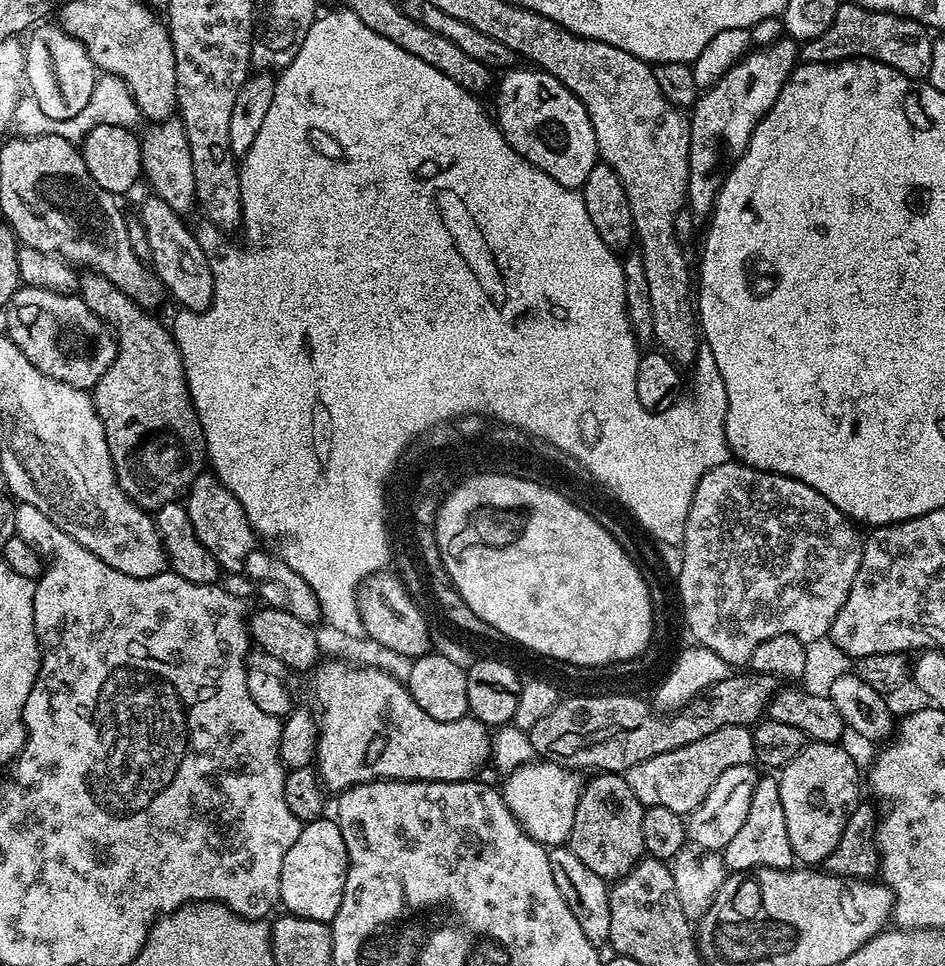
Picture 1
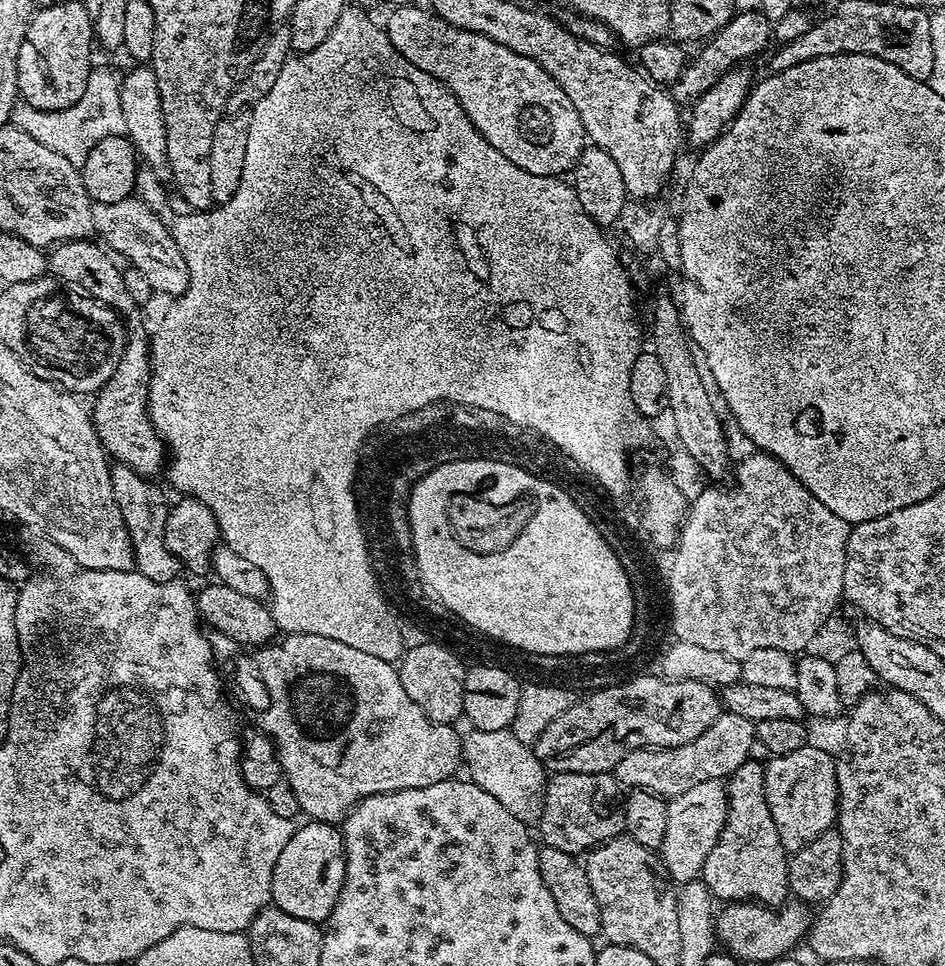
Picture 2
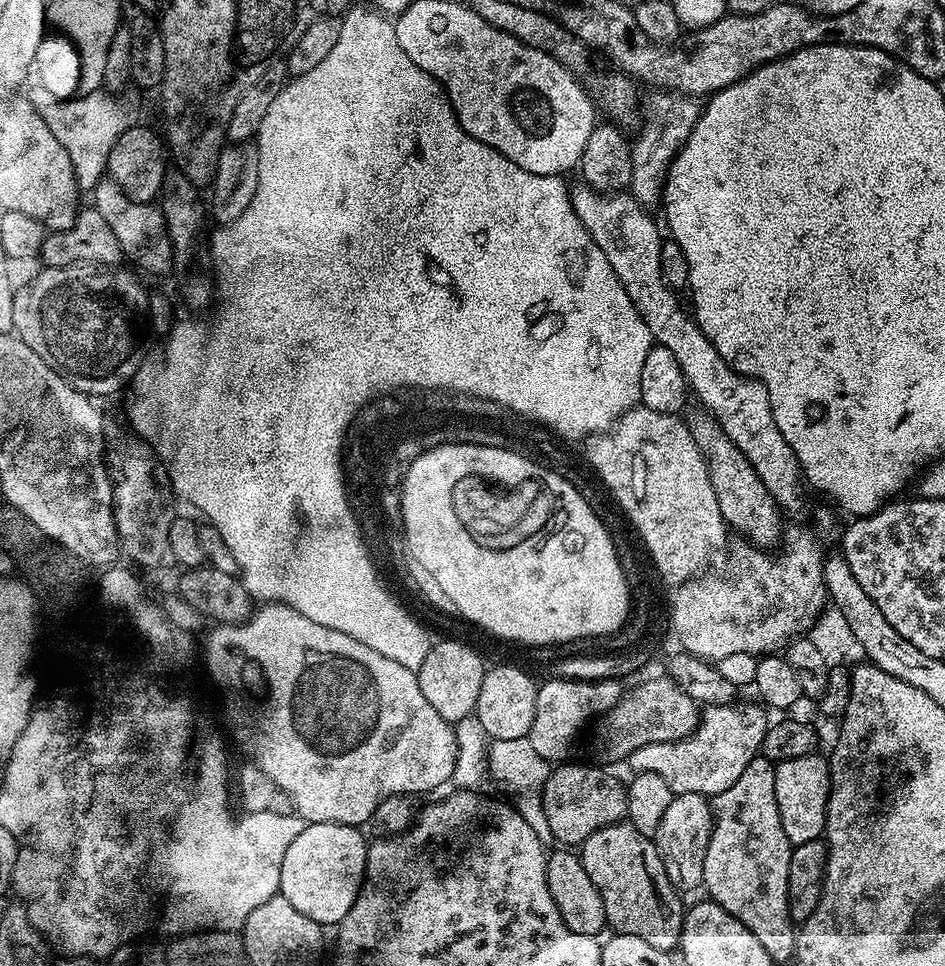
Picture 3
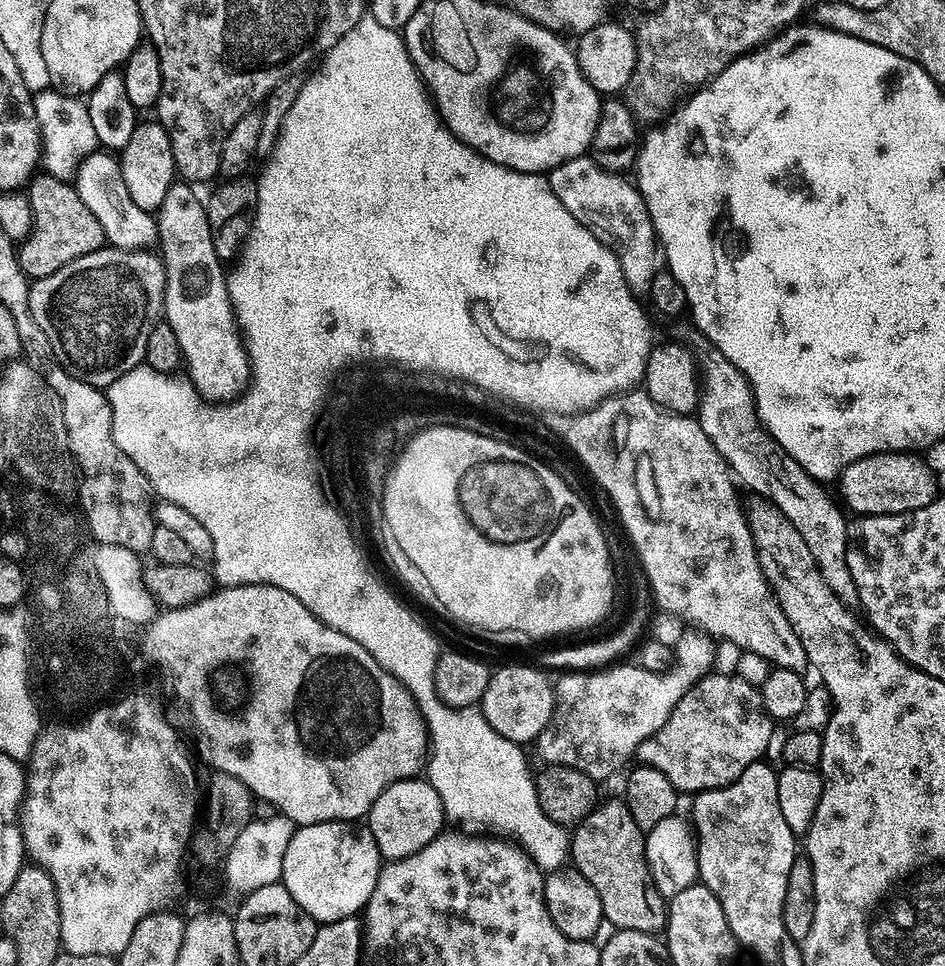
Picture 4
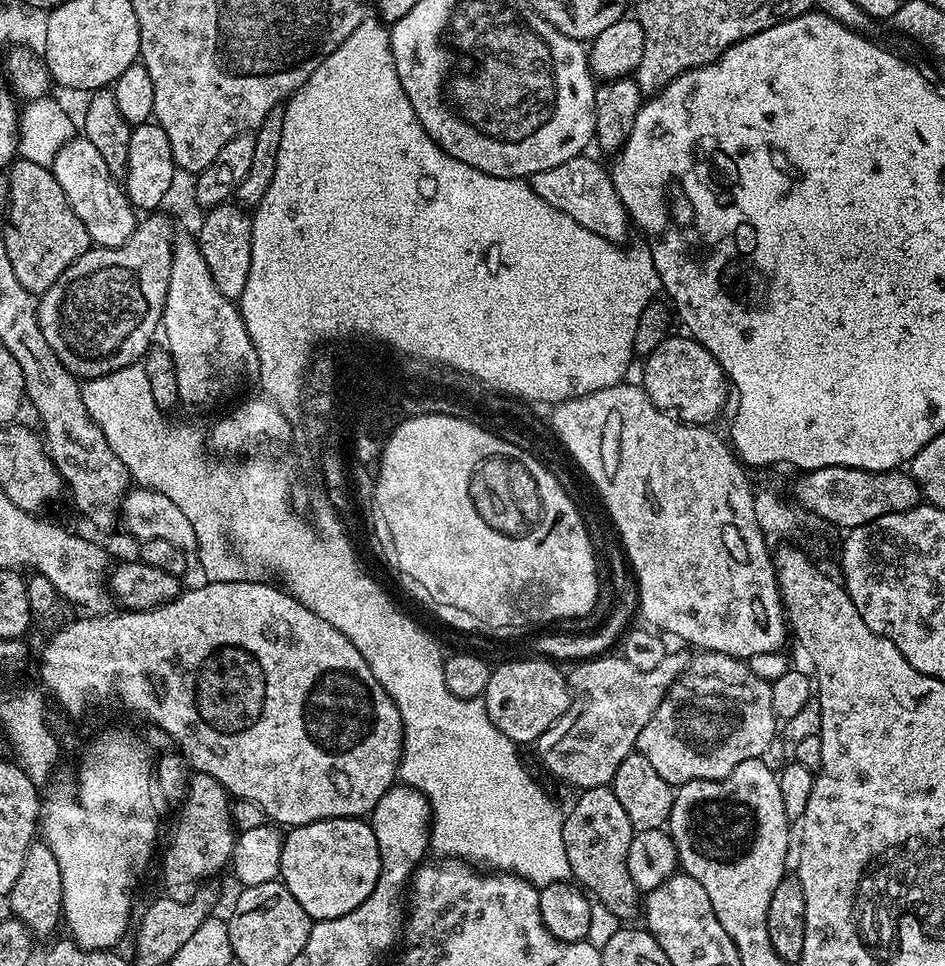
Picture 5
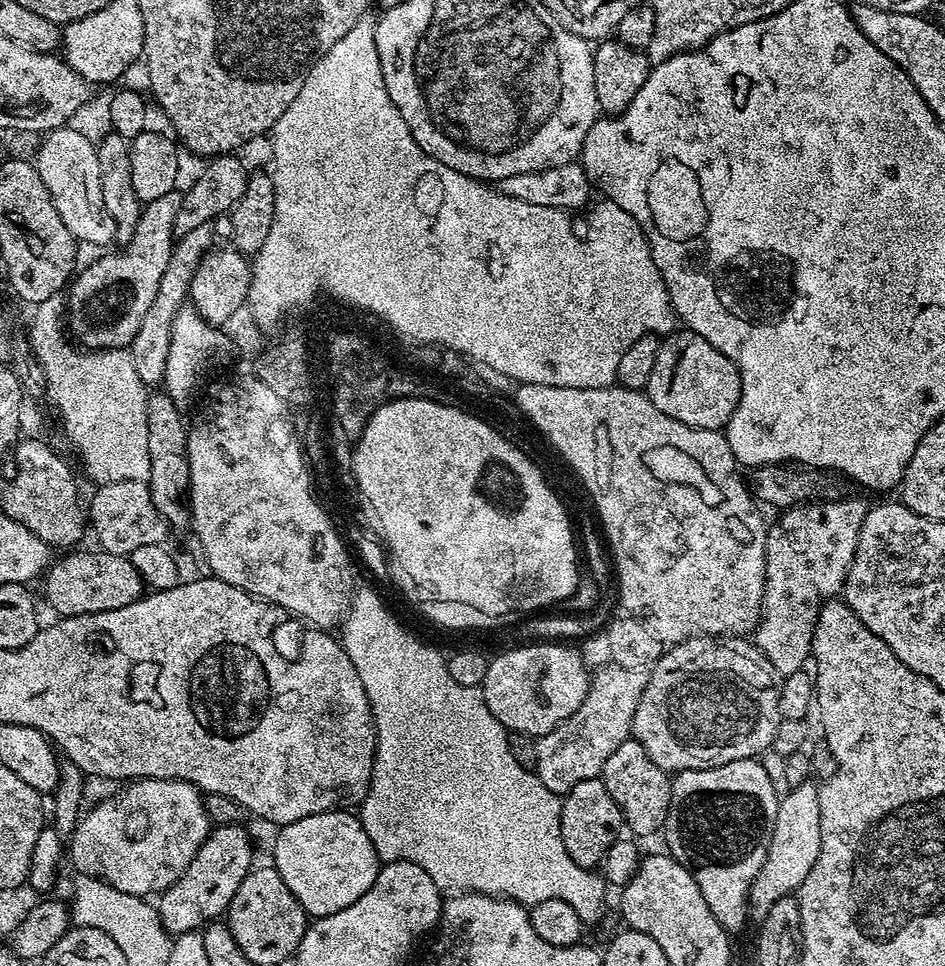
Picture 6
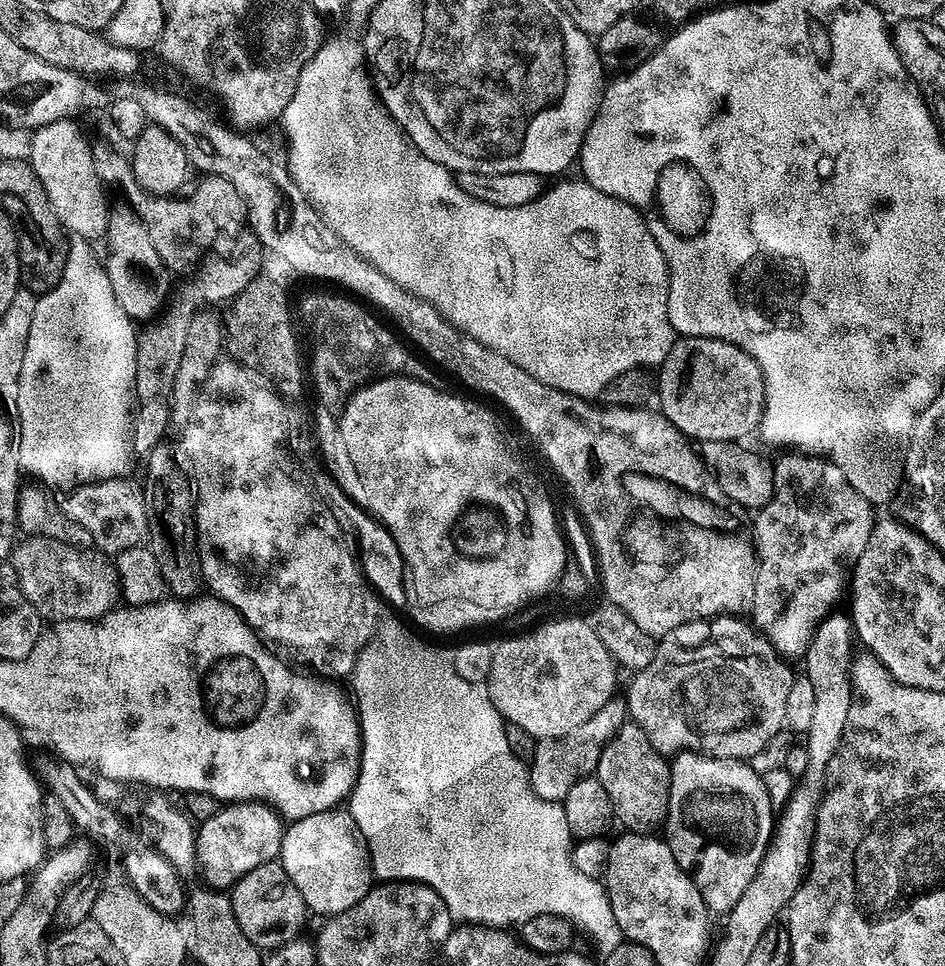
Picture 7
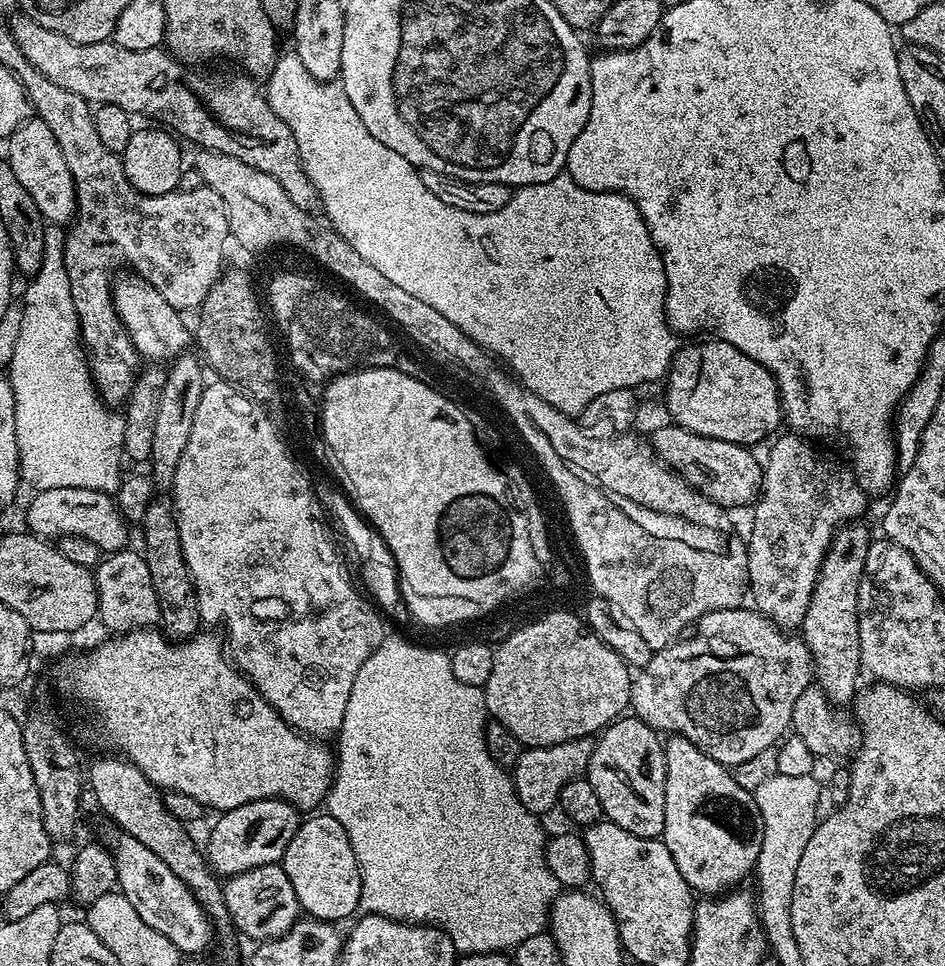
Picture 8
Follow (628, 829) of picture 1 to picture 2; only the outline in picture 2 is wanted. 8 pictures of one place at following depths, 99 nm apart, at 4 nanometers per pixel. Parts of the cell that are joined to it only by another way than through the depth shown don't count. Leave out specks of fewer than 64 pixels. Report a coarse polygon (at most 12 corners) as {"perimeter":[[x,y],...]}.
{"perimeter":[[609,772],[553,773],[543,845],[578,856],[623,837]]}

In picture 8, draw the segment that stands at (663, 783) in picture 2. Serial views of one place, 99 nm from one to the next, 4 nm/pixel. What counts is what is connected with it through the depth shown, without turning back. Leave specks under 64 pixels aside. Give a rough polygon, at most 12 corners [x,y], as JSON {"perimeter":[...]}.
{"perimeter":[[755,610],[738,660],[653,651],[630,708],[719,764],[789,731],[813,683],[799,635]]}

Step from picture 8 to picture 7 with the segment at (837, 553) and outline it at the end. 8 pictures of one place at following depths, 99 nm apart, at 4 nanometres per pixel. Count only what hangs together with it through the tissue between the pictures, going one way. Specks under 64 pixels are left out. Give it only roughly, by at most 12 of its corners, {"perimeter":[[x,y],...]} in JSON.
{"perimeter":[[825,616],[802,657],[808,761],[826,774],[848,724],[854,629]]}

